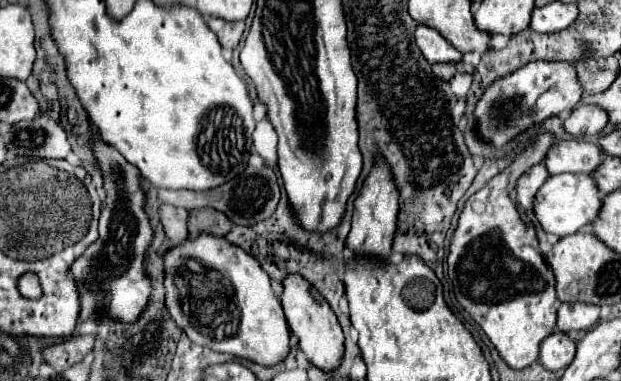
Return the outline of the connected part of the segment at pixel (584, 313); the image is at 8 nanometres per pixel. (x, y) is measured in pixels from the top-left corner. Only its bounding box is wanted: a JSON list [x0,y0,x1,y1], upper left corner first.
[557,303,599,333]

